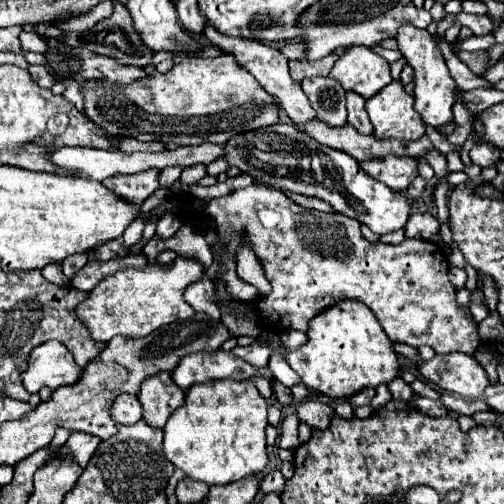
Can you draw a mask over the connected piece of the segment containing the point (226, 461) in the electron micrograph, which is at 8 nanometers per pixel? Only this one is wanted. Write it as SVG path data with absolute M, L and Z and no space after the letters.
M212 380L186 390L186 402L164 426L164 454L192 480L214 484L236 482L266 468L266 406L252 380Z

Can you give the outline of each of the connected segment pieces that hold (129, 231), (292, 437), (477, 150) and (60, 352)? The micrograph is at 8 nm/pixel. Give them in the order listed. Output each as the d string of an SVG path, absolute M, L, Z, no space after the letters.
M142 218L136 219L132 222L123 234L123 242L125 246L132 246L136 244L142 237L145 223Z
M288 414L284 418L284 422L282 422L282 436L280 436L280 448L296 450L300 446L298 426L300 426L300 420L298 420L296 414Z
M478 142L472 150L470 150L470 160L482 168L486 166L492 166L494 162L500 160L500 152L498 148L490 146L490 144L484 144L484 142Z
M46 342L36 346L28 360L28 370L22 374L22 382L28 392L40 392L48 386L52 390L78 382L82 366L78 366L70 350L62 342Z

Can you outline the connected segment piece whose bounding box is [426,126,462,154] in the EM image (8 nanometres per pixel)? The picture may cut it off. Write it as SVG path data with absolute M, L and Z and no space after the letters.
M426 126L426 136L430 136L430 140L432 140L432 144L434 144L434 148L436 150L440 150L442 154L448 154L448 152L452 152L452 150L458 150L458 152L462 152L462 146L452 146L448 140L446 140L446 136L442 136L436 128L432 128L432 126Z

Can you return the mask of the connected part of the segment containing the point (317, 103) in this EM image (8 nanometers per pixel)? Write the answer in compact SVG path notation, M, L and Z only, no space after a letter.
M306 78L302 80L302 90L322 122L328 126L346 124L346 96L338 82L330 78Z

